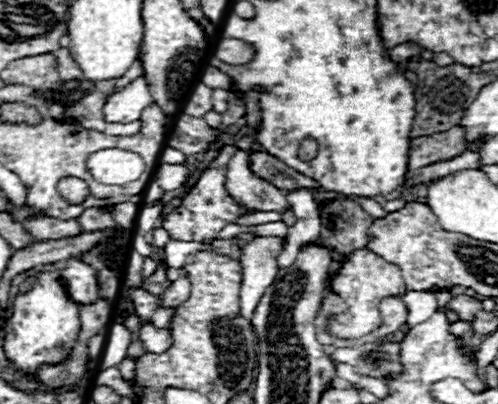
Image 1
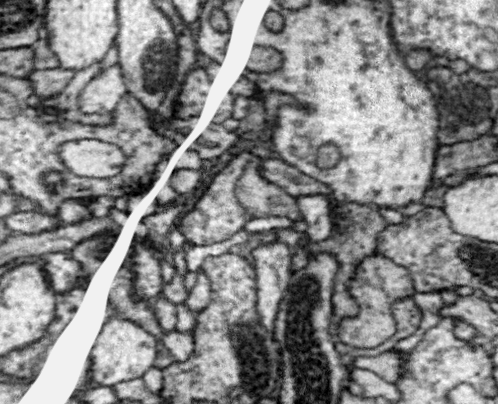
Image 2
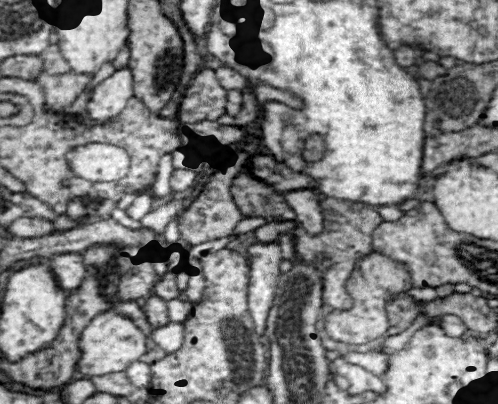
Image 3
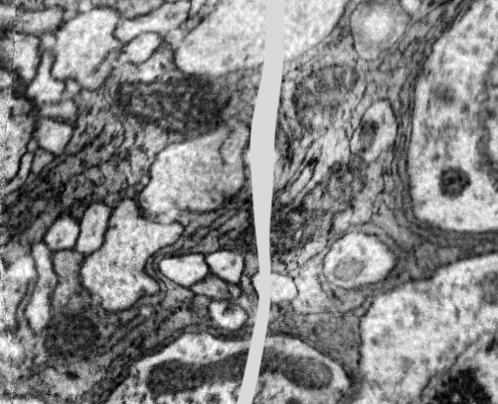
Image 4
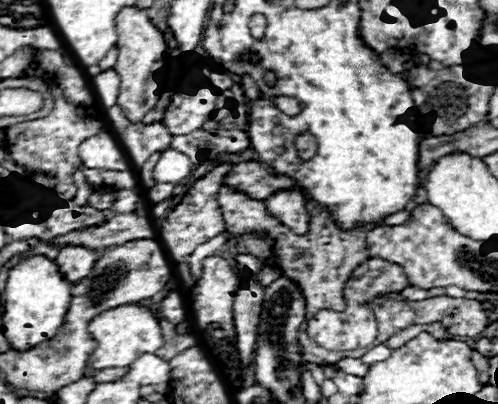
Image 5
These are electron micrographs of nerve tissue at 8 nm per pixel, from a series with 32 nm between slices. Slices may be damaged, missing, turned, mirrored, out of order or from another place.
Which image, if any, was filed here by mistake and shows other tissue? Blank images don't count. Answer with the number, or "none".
4

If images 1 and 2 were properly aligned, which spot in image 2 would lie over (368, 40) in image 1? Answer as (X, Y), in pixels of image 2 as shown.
(386, 46)

